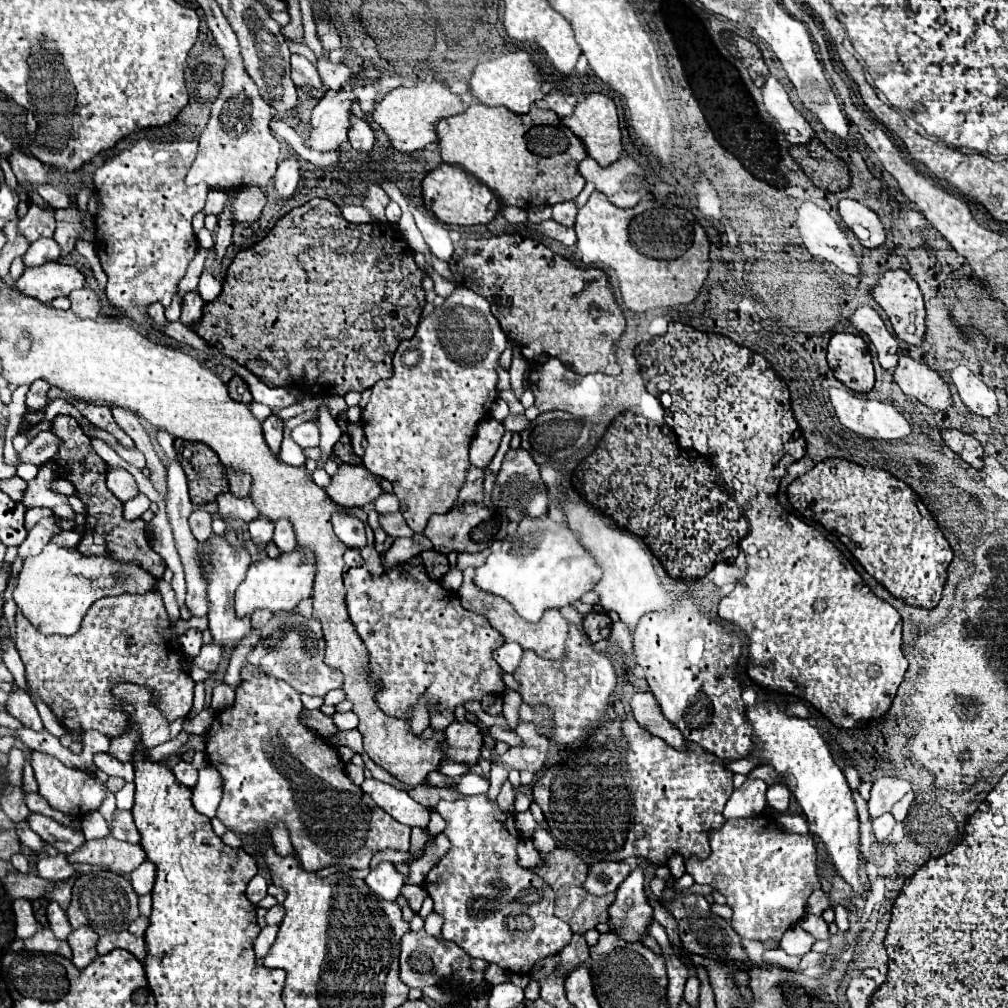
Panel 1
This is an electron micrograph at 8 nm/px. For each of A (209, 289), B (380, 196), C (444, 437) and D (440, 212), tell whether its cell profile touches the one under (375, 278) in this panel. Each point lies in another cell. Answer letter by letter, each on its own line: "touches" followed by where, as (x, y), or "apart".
A: touches (218, 295)
B: touches (379, 221)
C: touches (394, 353)
D: apart

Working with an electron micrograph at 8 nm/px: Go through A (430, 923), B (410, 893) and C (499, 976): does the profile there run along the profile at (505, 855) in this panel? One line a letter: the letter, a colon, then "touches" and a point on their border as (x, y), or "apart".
A: touches (442, 921)
B: touches (425, 889)
C: touches (500, 967)

